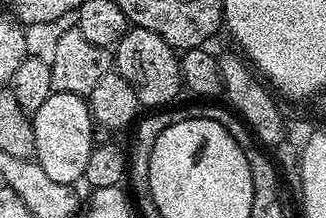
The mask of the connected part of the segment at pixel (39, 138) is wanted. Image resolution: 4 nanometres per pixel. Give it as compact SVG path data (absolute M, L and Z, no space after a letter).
M53 92L49 100L45 100L41 108L37 108L31 123L35 137L34 161L38 162L45 176L66 186L78 183L85 172L85 164L89 164L89 152L93 145L90 105L80 95Z

